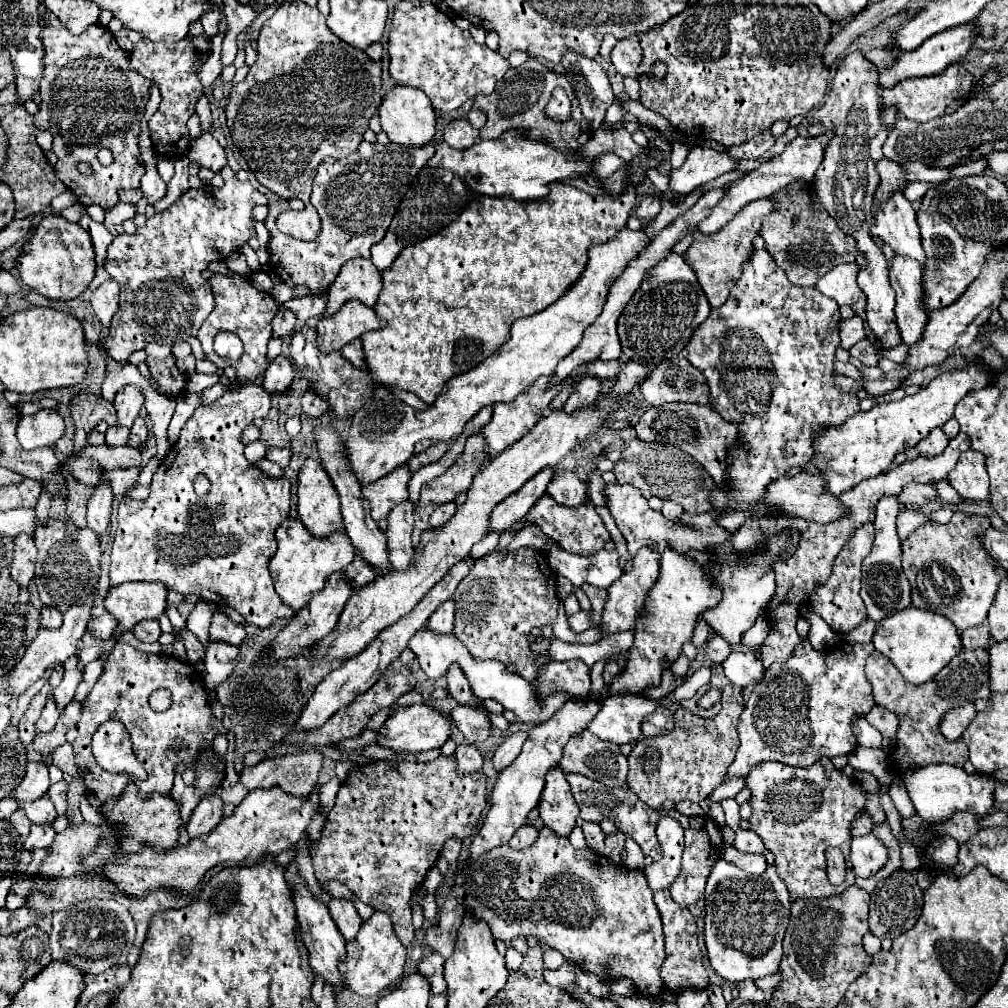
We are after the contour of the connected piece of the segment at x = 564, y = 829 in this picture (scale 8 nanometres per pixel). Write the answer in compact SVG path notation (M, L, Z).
M559 768L547 774L547 784L539 802L539 818L559 836L569 836L577 826L579 806L575 804L565 774Z

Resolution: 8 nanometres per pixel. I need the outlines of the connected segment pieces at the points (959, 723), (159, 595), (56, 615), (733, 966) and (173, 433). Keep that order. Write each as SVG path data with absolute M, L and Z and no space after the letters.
M965 704L961 708L955 708L947 712L939 724L939 730L943 732L945 740L959 740L963 734L963 728L975 718L975 708L973 704Z
M127 582L109 590L105 598L105 608L119 620L119 632L105 640L101 658L107 660L113 652L115 640L125 632L131 630L141 620L159 618L167 606L167 588L159 582L153 584L135 584Z
M51 606L41 608L41 626L43 628L59 628L61 624L61 612L57 612Z
M717 860L717 864L711 870L711 876L707 878L705 886L705 944L709 952L709 960L713 970L729 980L729 982L741 982L741 980L757 980L769 974L779 972L781 962L781 942L787 930L789 922L789 908L791 898L783 884L783 880L777 876L775 866L769 866L759 876L747 876L747 872L733 868L733 864L727 864L725 860Z
M185 392L183 396L177 398L177 408L175 408L175 414L173 414L171 424L169 424L169 442L171 444L177 442L181 428L193 416L197 406L201 406L201 402L203 402L201 394L195 394L195 392Z

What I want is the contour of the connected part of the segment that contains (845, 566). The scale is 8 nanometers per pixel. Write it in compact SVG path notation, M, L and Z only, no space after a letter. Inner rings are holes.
M863 524L863 528L853 530L851 538L847 540L847 544L841 548L841 552L837 554L835 562L833 562L833 572L827 578L827 582L819 584L815 588L815 592L811 592L809 602L813 606L813 610L835 630L835 632L851 632L853 628L857 628L865 618L865 604L859 596L859 588L861 588L861 562L863 558L869 554L871 546L873 546L873 538L875 538L875 528L873 524Z

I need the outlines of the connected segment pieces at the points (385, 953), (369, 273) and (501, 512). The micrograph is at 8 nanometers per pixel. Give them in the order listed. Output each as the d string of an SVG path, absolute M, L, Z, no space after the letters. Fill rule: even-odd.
M375 910L369 920L365 920L359 928L359 934L355 940L347 942L345 948L345 960L339 962L339 972L345 976L347 986L359 994L359 996L379 996L385 994L391 986L397 986L403 976L403 964L405 964L407 950L393 932L391 918L385 912Z
M351 260L345 264L329 288L329 300L323 316L333 316L349 300L359 300L373 308L381 292L381 272L369 260Z
M545 468L541 474L533 476L523 488L515 494L511 494L507 500L497 504L497 508L489 516L489 528L487 532L507 532L517 520L521 520L529 508L539 500L541 494L545 494L547 484L553 478L553 468Z

